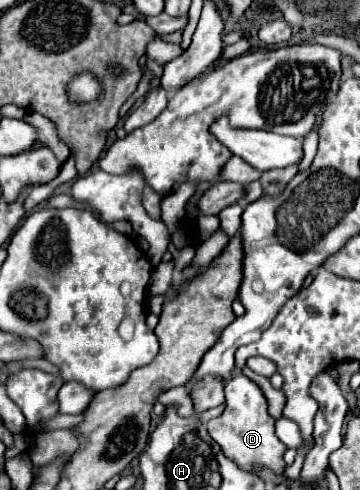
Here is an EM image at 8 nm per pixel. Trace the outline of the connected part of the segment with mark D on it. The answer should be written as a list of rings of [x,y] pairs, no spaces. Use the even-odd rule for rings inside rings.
[[[243,373],[227,381],[225,385],[225,409],[217,419],[211,419],[207,423],[209,435],[221,445],[223,453],[233,459],[239,467],[253,471],[251,467],[255,463],[265,465],[273,469],[275,473],[281,473],[285,469],[283,453],[287,447],[279,441],[275,435],[275,419],[267,413],[267,401],[261,389]]]

